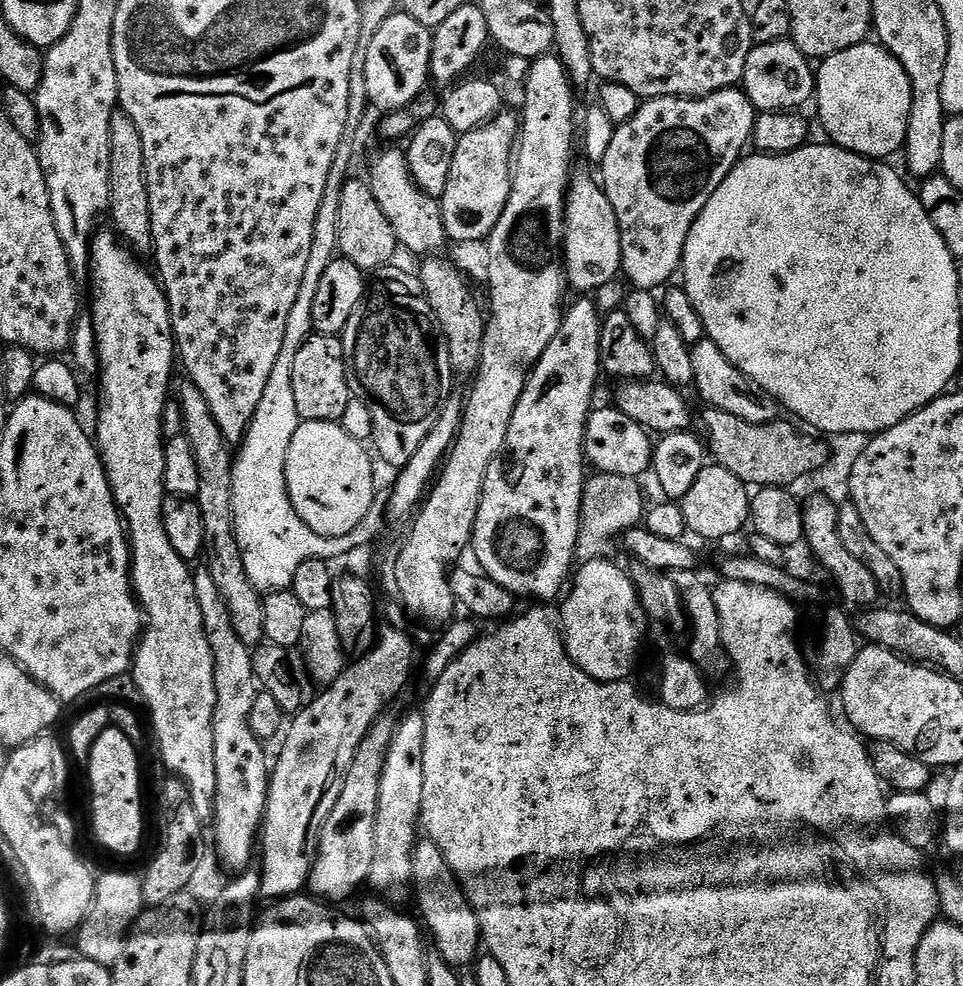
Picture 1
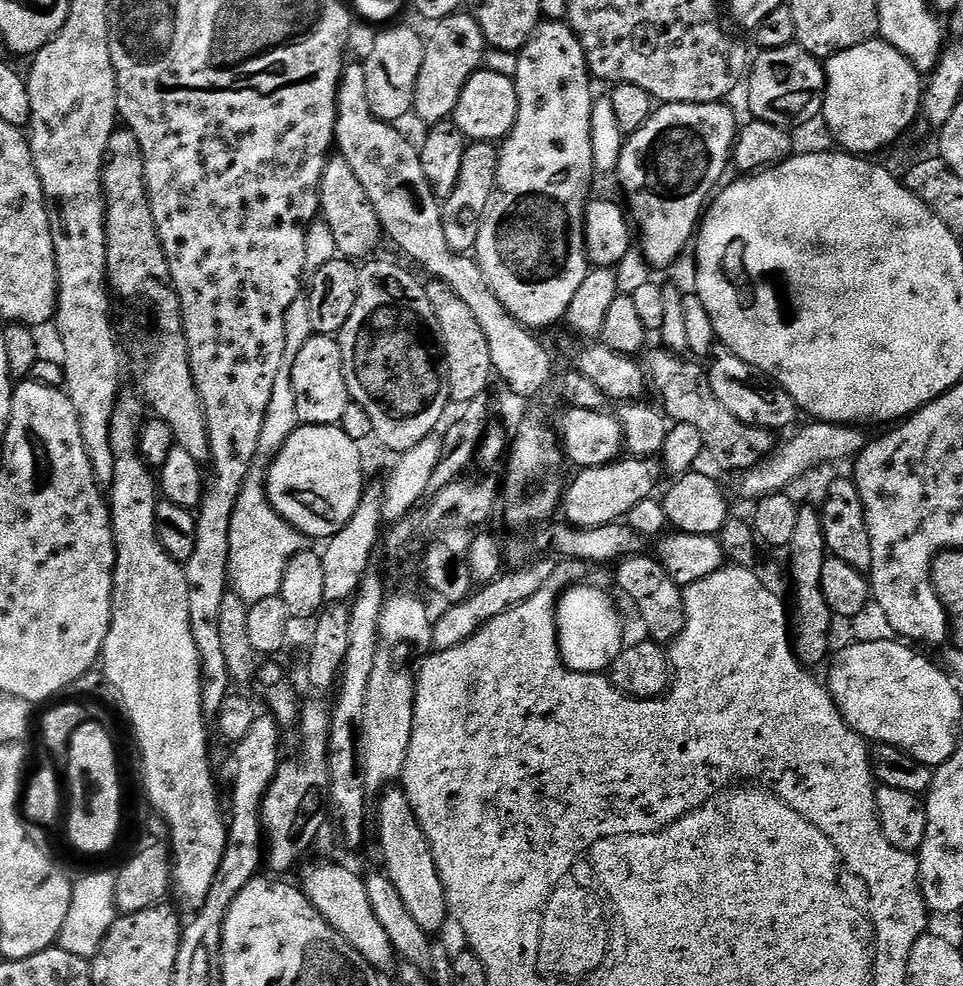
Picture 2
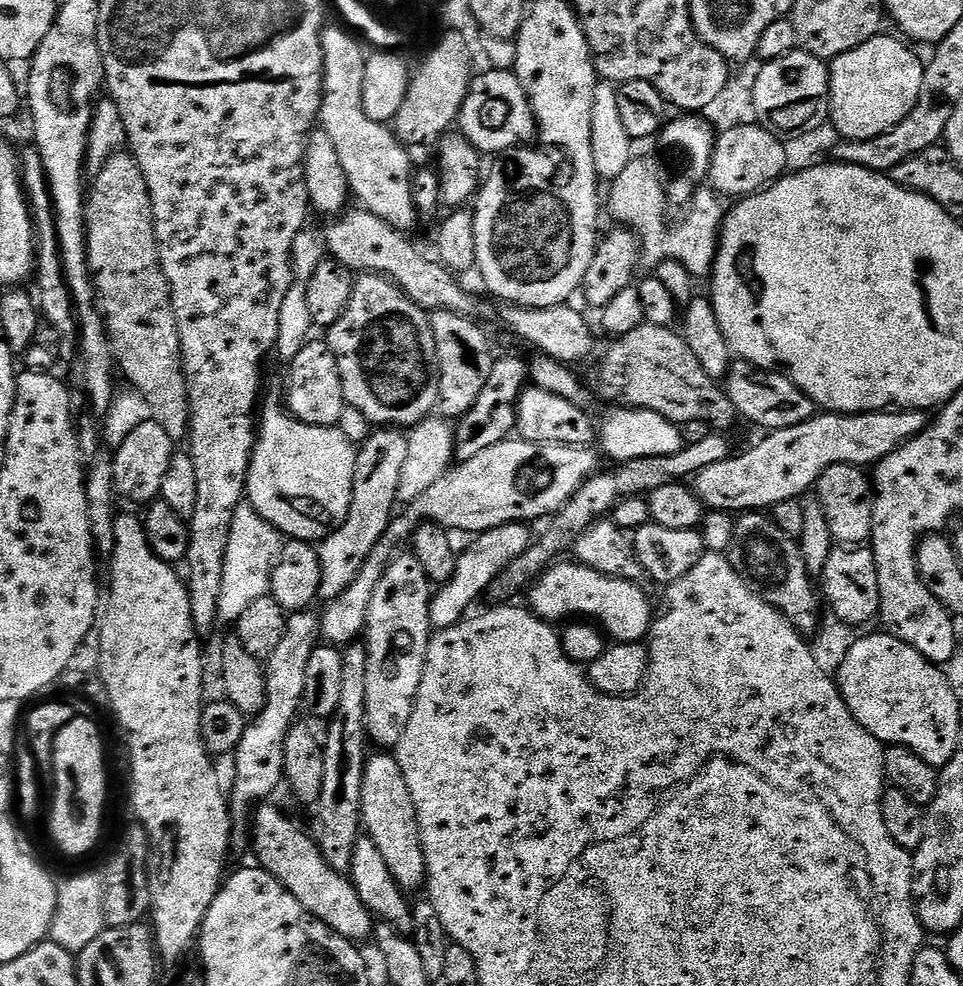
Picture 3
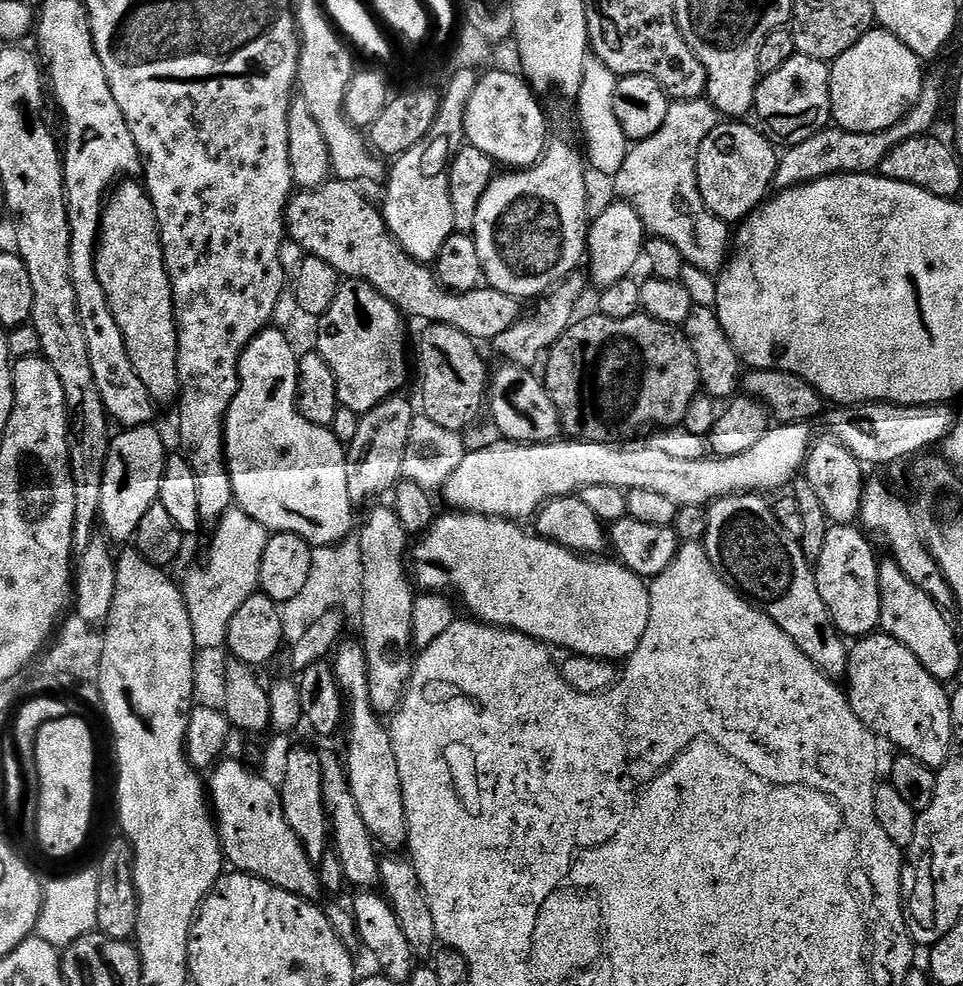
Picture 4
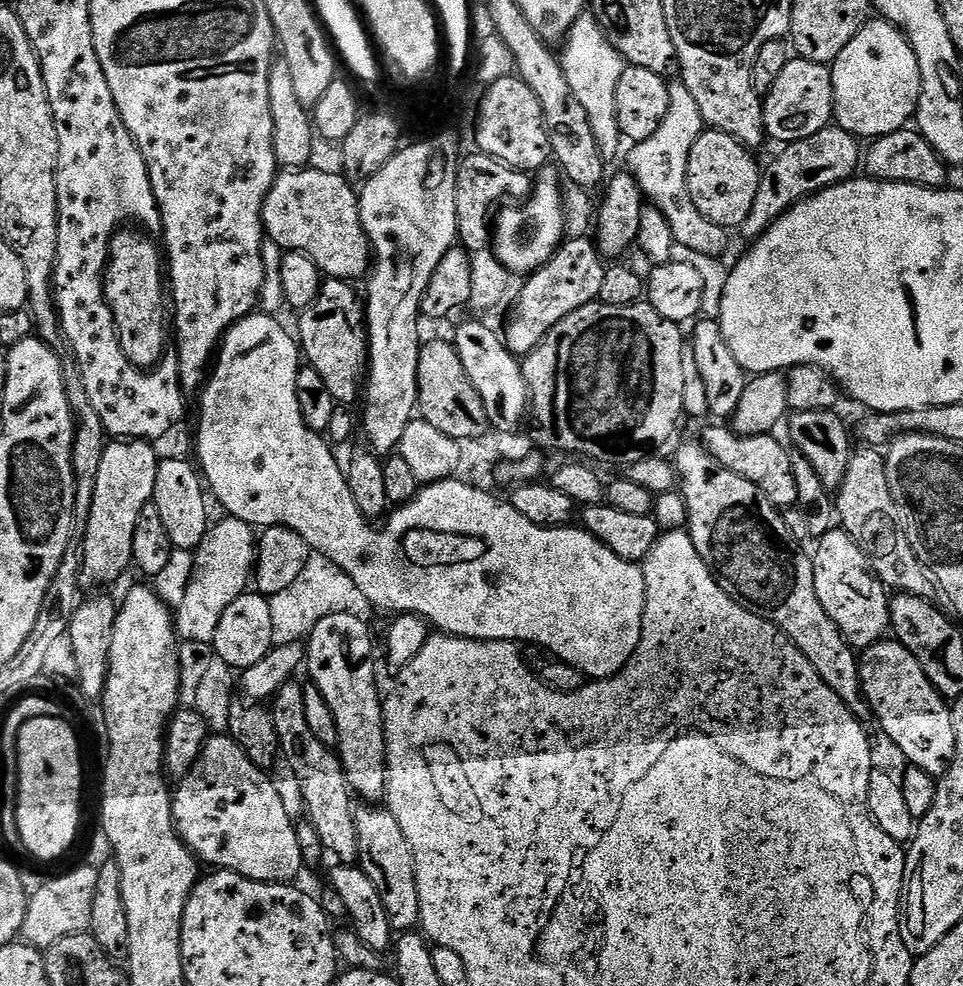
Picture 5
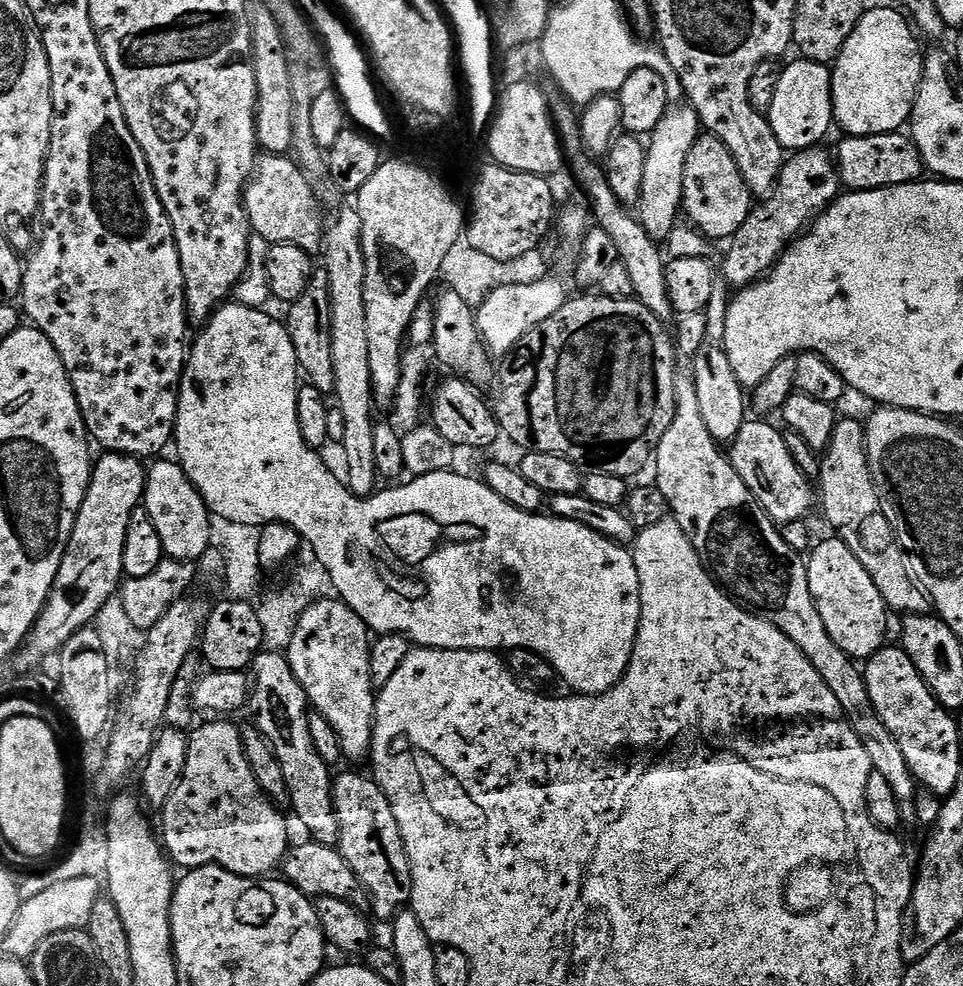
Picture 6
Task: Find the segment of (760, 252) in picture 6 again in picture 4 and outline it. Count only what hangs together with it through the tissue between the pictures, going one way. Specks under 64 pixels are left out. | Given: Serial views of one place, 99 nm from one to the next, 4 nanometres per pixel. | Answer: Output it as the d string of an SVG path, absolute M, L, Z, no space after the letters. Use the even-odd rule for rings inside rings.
M929 75L924 81L918 102L897 124L874 134L858 134L850 130L842 130L835 126L823 128L810 138L795 141L788 153L781 155L776 161L777 189L796 188L800 184L811 184L823 176L838 176L841 174L872 174L880 169L886 154L894 150L902 142L910 138L929 135L940 116L940 111L946 108L946 92L936 76Z

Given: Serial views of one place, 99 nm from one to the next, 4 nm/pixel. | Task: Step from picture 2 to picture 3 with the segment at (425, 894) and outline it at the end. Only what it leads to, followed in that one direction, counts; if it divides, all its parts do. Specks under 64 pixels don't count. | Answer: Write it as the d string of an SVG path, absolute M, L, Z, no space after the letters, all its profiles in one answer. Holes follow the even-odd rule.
M369 755L364 766L362 778L362 806L360 819L363 831L372 839L374 846L382 853L386 866L390 866L390 874L398 882L398 886L408 894L415 888L423 889L426 884L424 875L424 851L420 841L420 827L416 821L414 798L410 794L410 786L406 786L406 778L402 774L402 766L395 755Z

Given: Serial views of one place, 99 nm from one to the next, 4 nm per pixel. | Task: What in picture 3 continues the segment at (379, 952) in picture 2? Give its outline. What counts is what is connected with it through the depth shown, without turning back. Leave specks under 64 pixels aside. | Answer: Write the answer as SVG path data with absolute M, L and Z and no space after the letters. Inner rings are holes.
M265 802L257 807L251 827L254 831L250 836L250 848L260 859L257 860L259 867L265 868L283 888L290 890L311 916L353 942L373 935L374 917L362 898L358 898L358 890L354 890L351 879L326 866L319 843L313 837L311 840L286 813L279 812L272 802Z

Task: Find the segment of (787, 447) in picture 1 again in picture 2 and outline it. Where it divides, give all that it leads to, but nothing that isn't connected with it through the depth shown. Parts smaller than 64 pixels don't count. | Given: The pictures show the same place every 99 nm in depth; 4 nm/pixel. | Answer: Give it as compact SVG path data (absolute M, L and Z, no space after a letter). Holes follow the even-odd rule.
M656 346L656 349L650 352L647 353L649 356L648 364L646 360L646 375L654 392L656 388L657 394L660 395L659 407L669 421L689 424L694 426L694 430L698 430L698 434L702 434L704 452L716 459L718 467L725 468L728 472L743 474L749 468L755 468L764 457L772 455L773 433L769 429L750 426L734 418L734 414L730 414L730 410L726 410L726 406L722 406L722 402L714 398L707 371L701 365L699 368L695 359L669 352L663 346Z

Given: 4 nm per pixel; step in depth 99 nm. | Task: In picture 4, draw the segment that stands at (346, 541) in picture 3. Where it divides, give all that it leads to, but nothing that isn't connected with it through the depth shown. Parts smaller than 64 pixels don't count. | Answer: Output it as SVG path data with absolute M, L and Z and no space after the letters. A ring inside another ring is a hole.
M395 395L363 413L358 424L357 437L346 448L347 490L354 506L391 493L403 477L406 442L416 415L415 407L401 395Z

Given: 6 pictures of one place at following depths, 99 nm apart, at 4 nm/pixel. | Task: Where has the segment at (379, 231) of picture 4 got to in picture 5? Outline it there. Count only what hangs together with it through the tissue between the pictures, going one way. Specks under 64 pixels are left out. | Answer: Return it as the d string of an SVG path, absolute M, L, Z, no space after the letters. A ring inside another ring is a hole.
M305 166L299 170L284 170L277 175L276 181L272 184L266 202L264 203L264 231L267 239L272 240L280 247L280 250L289 252L305 252L310 259L316 263L318 270L328 278L333 280L346 280L349 282L363 281L370 272L370 245L368 243L368 235L362 226L362 218L360 217L360 198L357 189L343 176L339 171L323 172L320 168L312 168L313 166Z

